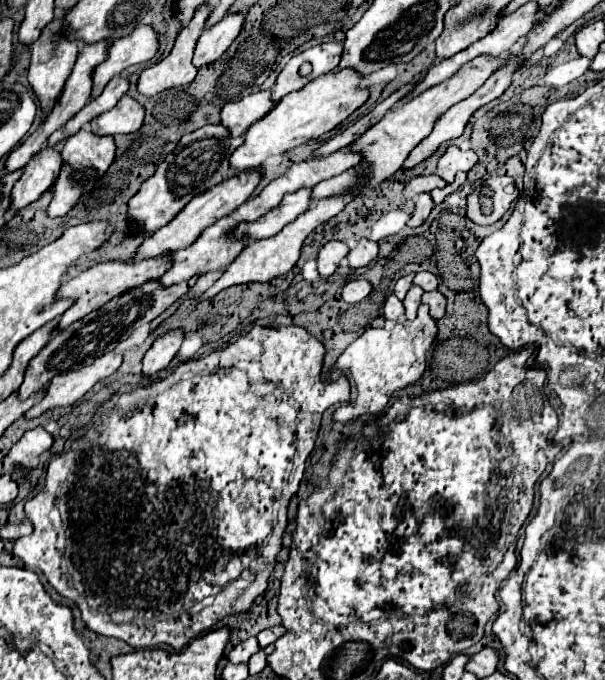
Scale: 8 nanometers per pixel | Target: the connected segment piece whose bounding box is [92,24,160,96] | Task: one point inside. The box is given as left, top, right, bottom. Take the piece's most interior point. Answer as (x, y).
(141, 45)

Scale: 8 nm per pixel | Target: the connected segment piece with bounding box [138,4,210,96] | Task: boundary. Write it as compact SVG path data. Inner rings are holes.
M202 4L196 8L194 18L188 26L182 28L182 32L176 38L176 44L172 52L158 64L146 68L138 78L138 90L146 96L154 96L162 90L168 90L172 86L184 86L194 80L198 68L192 64L194 46L204 30L204 22L210 14L210 6Z

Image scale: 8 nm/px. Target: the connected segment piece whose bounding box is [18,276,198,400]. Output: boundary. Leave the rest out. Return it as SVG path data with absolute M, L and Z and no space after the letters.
M198 276L190 278L188 282L180 282L180 284L172 284L172 286L162 286L158 280L148 280L146 284L140 284L132 290L112 298L102 308L90 312L82 320L76 320L68 328L56 332L56 336L52 336L52 340L48 342L48 348L42 348L40 356L34 356L30 360L28 370L24 374L24 382L18 390L18 396L24 400L30 394L34 394L36 390L46 388L54 376L66 374L76 368L84 368L84 366L92 364L92 360L104 356L106 352L112 352L116 348L116 344L126 340L138 324L152 322L166 308L170 308L174 302L178 302L194 286L196 280L198 280Z

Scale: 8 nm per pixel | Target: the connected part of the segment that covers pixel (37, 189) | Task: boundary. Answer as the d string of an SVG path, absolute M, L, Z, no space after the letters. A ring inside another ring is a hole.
M42 146L42 150L38 154L34 154L32 160L24 166L22 178L14 184L10 212L16 212L28 204L32 204L48 188L52 188L62 164L64 162L62 162L60 150Z

